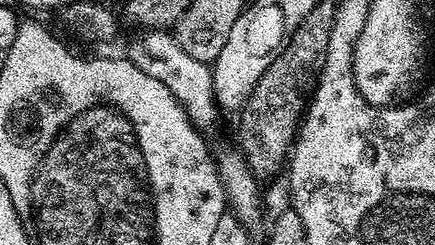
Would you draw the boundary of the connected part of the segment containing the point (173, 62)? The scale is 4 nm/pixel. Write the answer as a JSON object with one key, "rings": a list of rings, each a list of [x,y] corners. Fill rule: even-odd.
{"rings":[[[145,30],[129,44],[127,59],[139,70],[151,74],[151,78],[159,78],[167,90],[175,94],[186,114],[193,123],[202,130],[208,130],[217,120],[219,105],[217,91],[213,85],[213,69],[209,64],[199,62],[199,58],[191,58],[183,46],[179,46],[176,35],[169,30]]]}

